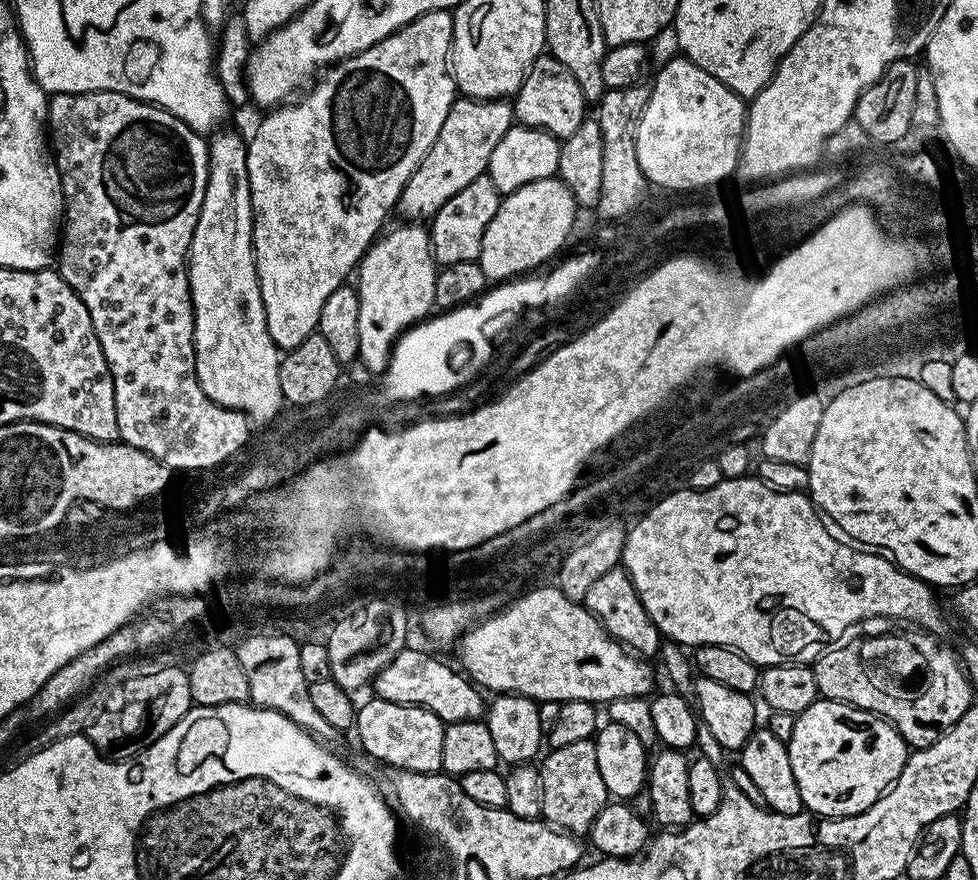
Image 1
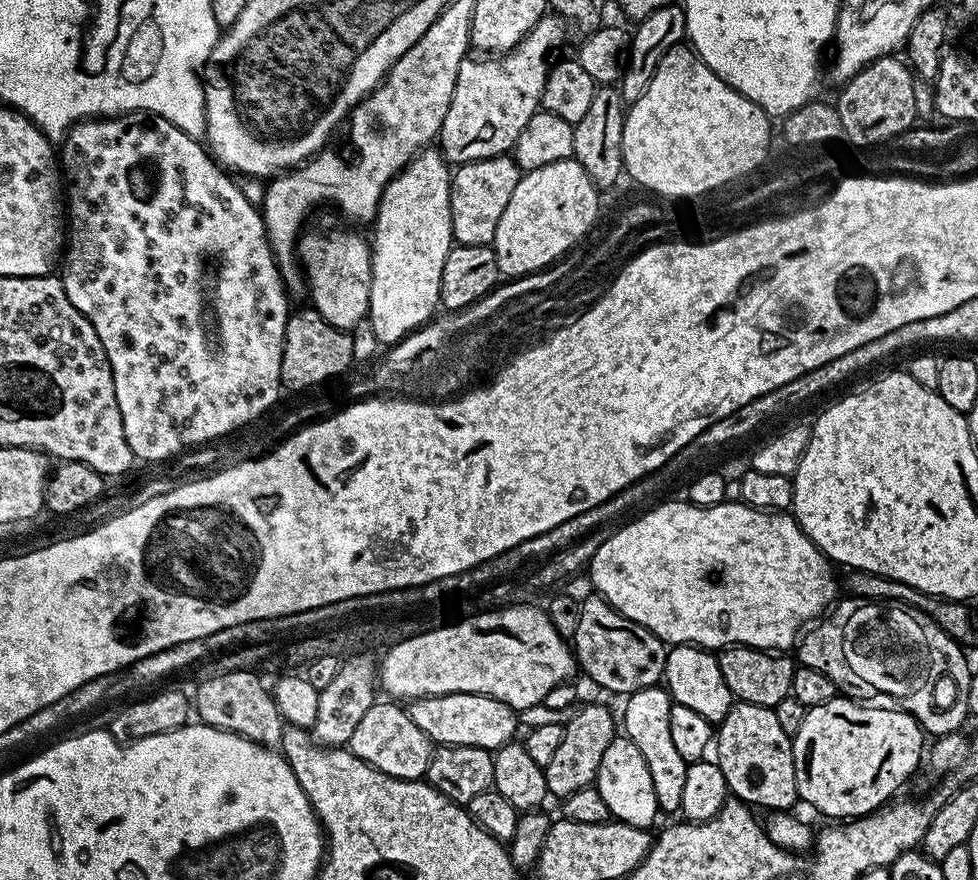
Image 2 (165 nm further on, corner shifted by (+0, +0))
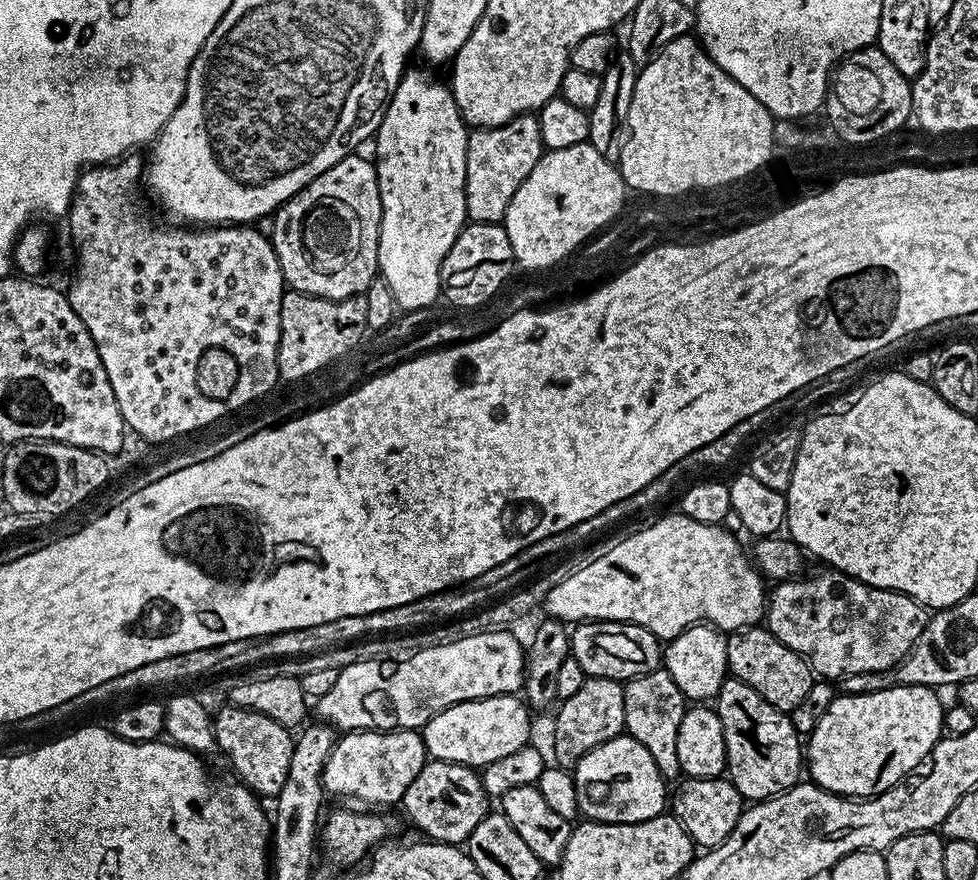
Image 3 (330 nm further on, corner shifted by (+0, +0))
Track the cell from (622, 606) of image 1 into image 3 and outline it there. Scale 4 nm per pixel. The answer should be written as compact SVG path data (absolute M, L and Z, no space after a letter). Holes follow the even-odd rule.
M590 620L577 623L571 629L570 656L577 660L585 677L627 682L661 667L662 644L654 633L637 624L623 624L620 620Z

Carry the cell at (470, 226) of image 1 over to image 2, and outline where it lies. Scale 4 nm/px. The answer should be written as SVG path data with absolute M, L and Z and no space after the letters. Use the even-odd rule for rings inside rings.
M508 154L462 164L452 172L450 226L456 244L490 246L494 242L498 222L510 203L510 194L514 194L514 186L518 186L521 175L515 159Z

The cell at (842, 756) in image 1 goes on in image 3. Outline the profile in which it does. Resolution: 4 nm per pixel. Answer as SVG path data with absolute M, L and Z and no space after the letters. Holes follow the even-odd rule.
M895 684L892 688L886 690L878 690L870 694L858 694L857 696L837 695L834 702L830 702L830 710L822 717L822 722L818 722L818 726L814 726L811 736L806 740L806 772L810 775L811 783L817 784L819 788L825 788L828 792L834 792L838 796L846 796L849 798L867 798L869 796L877 796L886 790L890 790L903 780L909 772L913 772L921 762L930 754L930 750L942 738L944 732L944 714L945 705L940 705L937 689L927 688L927 686L906 686L905 684Z

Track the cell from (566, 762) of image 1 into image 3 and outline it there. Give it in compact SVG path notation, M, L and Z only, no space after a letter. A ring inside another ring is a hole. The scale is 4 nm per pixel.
M587 677L582 682L582 686L570 698L563 700L555 712L556 725L552 728L552 756L556 760L553 761L559 767L572 770L582 757L590 754L590 750L610 742L625 731L624 684L610 678Z

